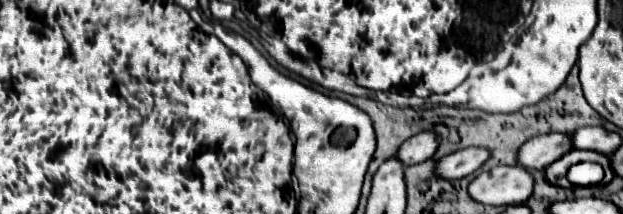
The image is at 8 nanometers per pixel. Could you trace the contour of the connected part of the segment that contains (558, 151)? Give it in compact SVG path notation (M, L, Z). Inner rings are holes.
M566 132L534 136L526 144L522 144L522 148L518 152L518 162L524 164L526 168L540 170L540 168L546 168L552 162L556 162L560 156L564 156L572 148L574 148L572 134L566 134Z

